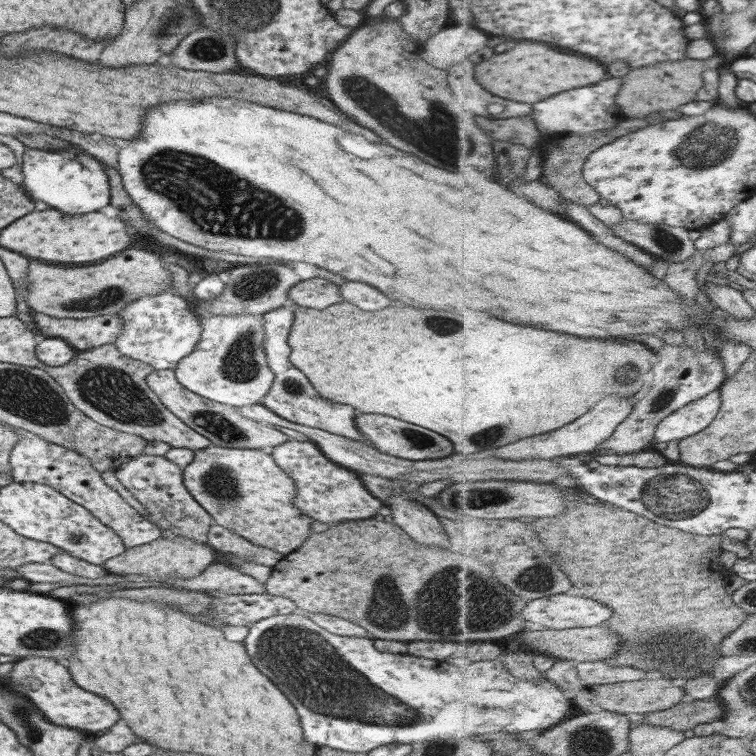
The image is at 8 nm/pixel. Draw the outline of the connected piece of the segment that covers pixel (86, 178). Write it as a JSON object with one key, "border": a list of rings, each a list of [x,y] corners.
{"border":[[[25,147],[22,162],[24,188],[34,200],[42,200],[64,214],[88,214],[110,204],[110,179],[103,165],[80,147],[42,150]]]}

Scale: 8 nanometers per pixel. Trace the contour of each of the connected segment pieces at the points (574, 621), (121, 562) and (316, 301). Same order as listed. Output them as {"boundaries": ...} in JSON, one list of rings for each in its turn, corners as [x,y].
{"boundaries":[[[[567,593],[528,601],[521,611],[519,617],[525,621],[538,622],[550,630],[598,627],[614,616],[614,610],[598,600]]],[[[175,536],[174,539],[161,537],[142,546],[127,547],[124,553],[102,565],[110,574],[140,575],[155,580],[171,577],[192,578],[216,562],[216,556],[217,552],[206,543],[194,542],[182,536]]],[[[311,278],[298,281],[293,287],[289,288],[289,298],[298,306],[308,306],[316,310],[324,310],[330,304],[340,302],[338,294],[339,286],[324,280],[324,278]]]]}

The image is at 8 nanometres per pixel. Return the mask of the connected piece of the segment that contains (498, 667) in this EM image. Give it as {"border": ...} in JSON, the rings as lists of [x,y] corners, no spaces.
{"border":[[[296,611],[285,615],[274,615],[251,624],[248,635],[243,643],[245,644],[248,656],[250,656],[250,660],[252,660],[252,664],[254,664],[264,676],[268,676],[268,678],[288,696],[288,700],[292,702],[292,706],[294,706],[296,712],[299,714],[304,736],[308,738],[308,742],[312,742],[312,744],[318,748],[329,746],[336,750],[363,753],[370,752],[380,745],[384,746],[392,743],[412,744],[421,741],[462,738],[462,736],[468,736],[468,738],[470,738],[470,736],[474,736],[474,734],[504,732],[504,730],[506,730],[506,732],[514,732],[514,734],[518,734],[518,732],[530,732],[530,730],[545,732],[547,729],[564,722],[565,718],[568,718],[570,710],[572,710],[573,700],[566,698],[563,688],[558,686],[557,682],[550,680],[545,674],[543,674],[541,680],[524,680],[518,678],[506,668],[506,665],[501,659],[473,662],[472,665],[450,666],[445,660],[437,661],[424,657],[418,658],[418,656],[409,655],[408,653],[393,654],[381,652],[374,647],[372,640],[372,638],[332,634],[325,628],[318,626],[313,620],[310,620],[305,613]]]}

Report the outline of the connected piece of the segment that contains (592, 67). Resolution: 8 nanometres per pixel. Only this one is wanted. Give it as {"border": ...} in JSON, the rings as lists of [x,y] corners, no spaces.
{"border":[[[522,42],[514,50],[506,54],[498,54],[496,58],[486,60],[478,66],[478,80],[490,92],[494,92],[496,96],[504,96],[504,98],[528,102],[528,104],[536,104],[536,102],[548,100],[554,94],[574,90],[576,86],[590,86],[608,78],[612,76],[602,64],[588,60],[586,56],[558,52],[544,42]]]}

